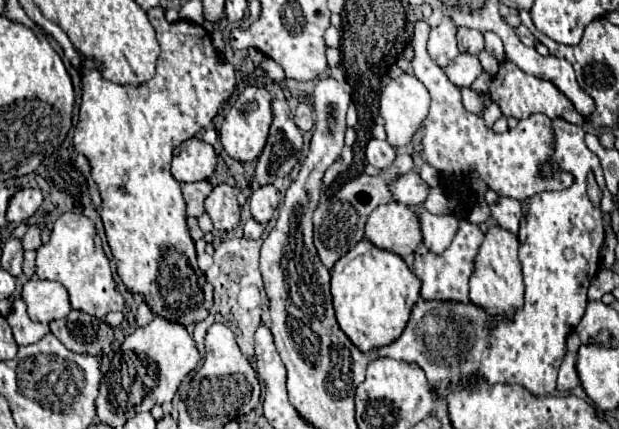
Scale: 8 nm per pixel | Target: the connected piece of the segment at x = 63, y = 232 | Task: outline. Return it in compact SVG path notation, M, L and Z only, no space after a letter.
M63 213L57 217L49 233L49 241L37 249L37 277L59 281L69 293L71 307L77 311L105 317L107 313L121 311L125 307L125 299L117 291L109 259L103 251L95 225L83 213Z

